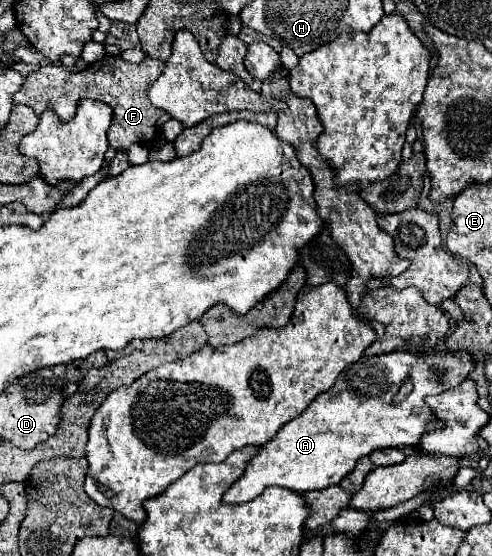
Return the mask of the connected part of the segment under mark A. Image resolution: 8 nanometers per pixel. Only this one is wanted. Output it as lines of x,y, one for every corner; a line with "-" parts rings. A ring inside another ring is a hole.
393,351
371,359
363,355
357,363
343,369
335,387
315,397
299,417
291,419
267,445
259,449
259,453
249,461
243,477
223,495
223,501
247,503
271,485
297,493
325,489
337,485
355,469
361,457
377,449
417,447
425,433
443,429
445,425
425,403
425,397
439,395
445,389
459,385
459,381
465,381
473,369
475,363
469,351
453,355
413,355
409,351
-
405,379
411,379
413,391
401,403
393,403
393,397

